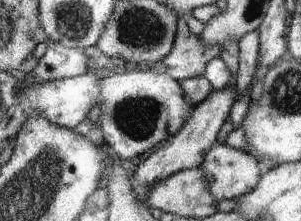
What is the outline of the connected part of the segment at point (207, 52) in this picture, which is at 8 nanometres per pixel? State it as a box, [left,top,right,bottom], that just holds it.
[147,16,219,81]

